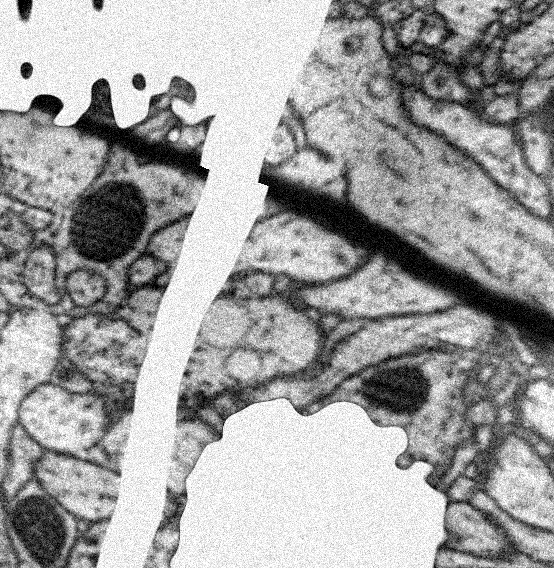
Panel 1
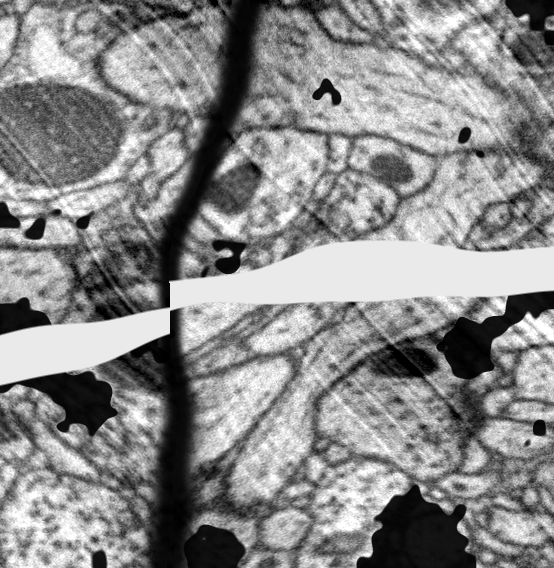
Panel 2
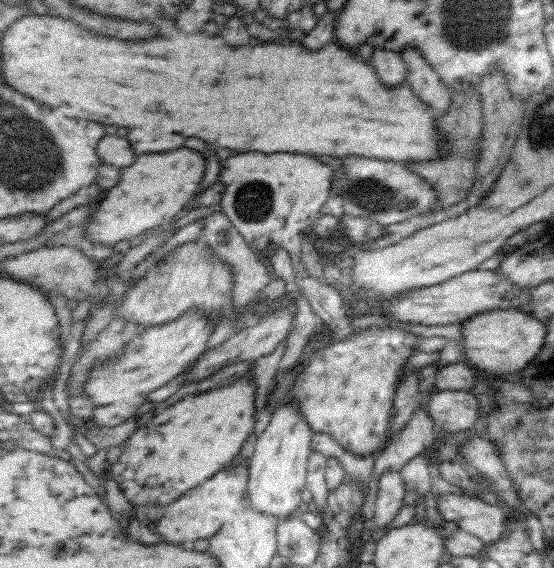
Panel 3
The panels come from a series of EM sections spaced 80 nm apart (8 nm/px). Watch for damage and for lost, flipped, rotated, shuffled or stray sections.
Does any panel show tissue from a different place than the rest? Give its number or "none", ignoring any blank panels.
none

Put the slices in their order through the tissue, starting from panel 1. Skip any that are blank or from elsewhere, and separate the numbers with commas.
1, 2, 3

